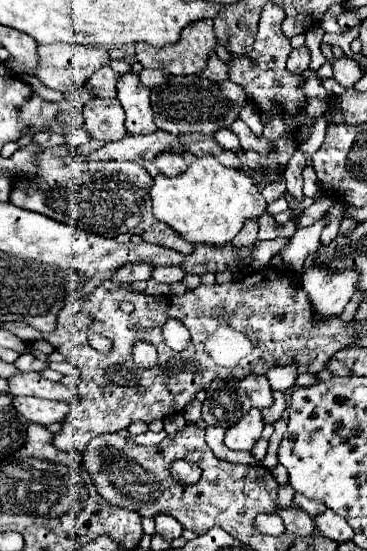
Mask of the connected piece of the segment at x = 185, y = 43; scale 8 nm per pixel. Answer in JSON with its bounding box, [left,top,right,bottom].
[136,20,216,76]

